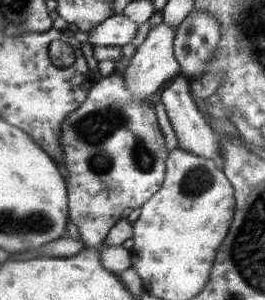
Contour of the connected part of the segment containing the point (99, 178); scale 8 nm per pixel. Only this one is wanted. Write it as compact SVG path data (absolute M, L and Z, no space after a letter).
M110 74L103 76L89 90L83 104L67 115L61 125L60 145L64 154L63 166L69 172L66 179L68 190L69 220L77 226L81 240L87 248L99 249L99 262L111 273L117 275L132 267L129 249L109 247L104 238L127 208L141 208L163 184L166 173L168 148L164 132L157 120L154 105L136 97L127 87L122 76Z

